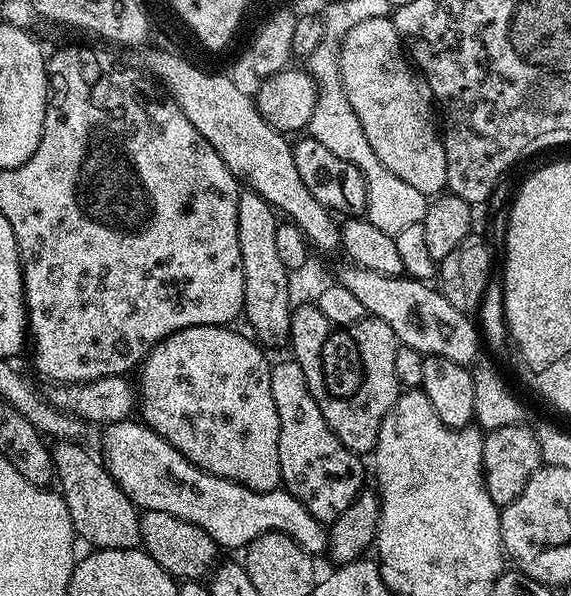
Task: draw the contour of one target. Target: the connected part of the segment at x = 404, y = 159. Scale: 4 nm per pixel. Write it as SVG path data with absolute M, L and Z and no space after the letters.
M390 16L370 18L348 31L342 50L342 81L344 94L348 94L348 103L352 105L352 110L356 110L356 118L360 118L360 126L364 126L364 138L368 138L368 146L372 146L376 158L380 158L380 162L384 162L384 166L392 170L396 178L420 190L420 194L428 198L439 195L446 188L448 162L442 145L440 124L436 119L434 95L412 67Z

